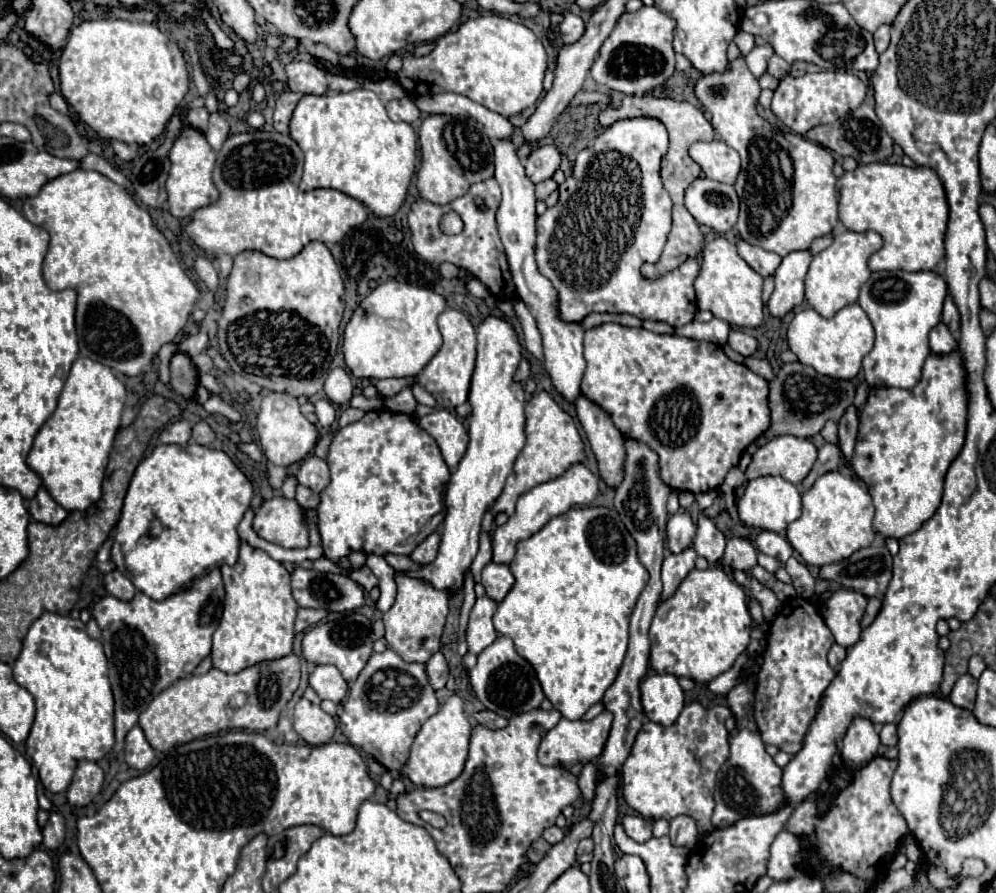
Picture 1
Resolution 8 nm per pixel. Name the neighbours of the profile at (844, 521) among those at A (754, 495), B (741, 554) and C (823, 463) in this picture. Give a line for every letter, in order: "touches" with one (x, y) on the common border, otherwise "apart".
A: touches (798, 517)
B: apart
C: touches (820, 476)

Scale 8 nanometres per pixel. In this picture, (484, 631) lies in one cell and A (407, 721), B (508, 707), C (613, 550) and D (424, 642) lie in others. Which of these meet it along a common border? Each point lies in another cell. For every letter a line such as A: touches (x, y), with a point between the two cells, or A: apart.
A: apart
B: touches (488, 645)
C: touches (492, 620)
D: apart

